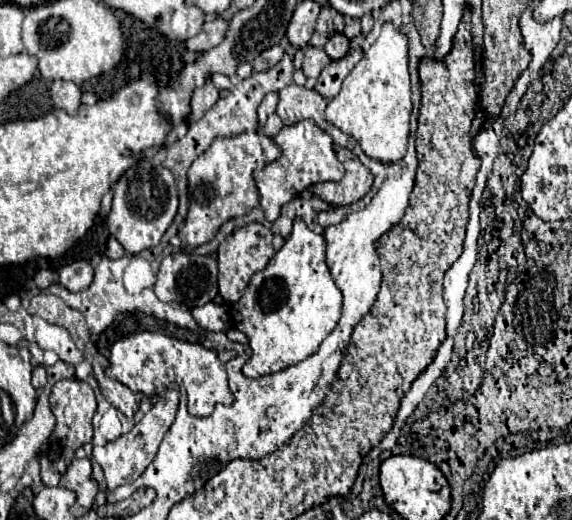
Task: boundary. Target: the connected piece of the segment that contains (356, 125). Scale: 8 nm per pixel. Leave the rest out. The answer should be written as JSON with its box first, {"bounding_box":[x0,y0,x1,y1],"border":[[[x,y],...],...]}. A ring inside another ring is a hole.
{"bounding_box":[326,22,410,162],"border":[[[386,22],[378,40],[364,52],[362,60],[342,82],[340,94],[328,102],[326,120],[352,136],[370,158],[380,162],[398,162],[406,154],[410,114],[408,38],[392,22]]]}

